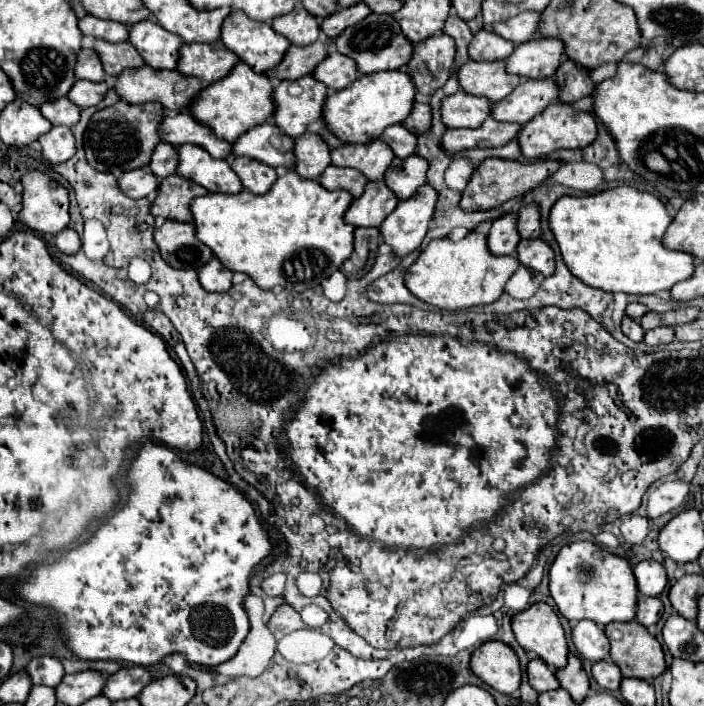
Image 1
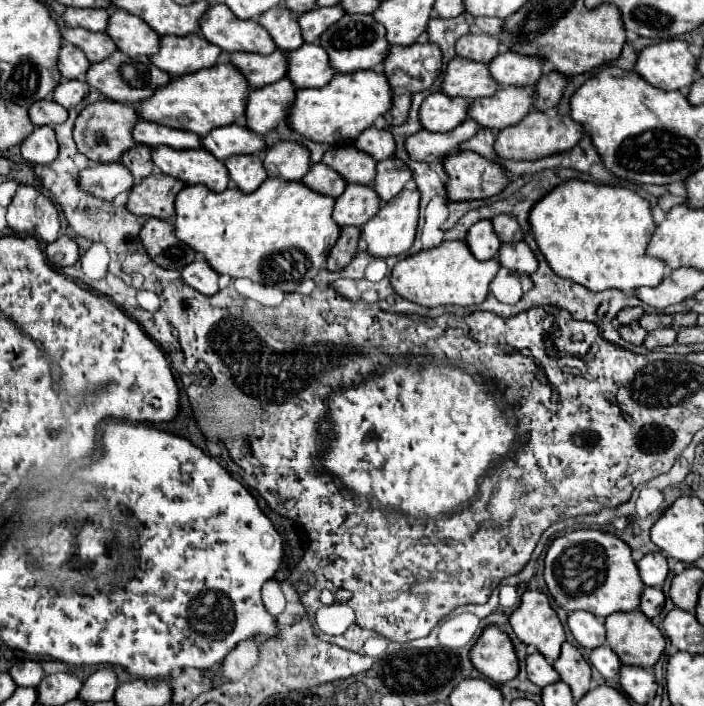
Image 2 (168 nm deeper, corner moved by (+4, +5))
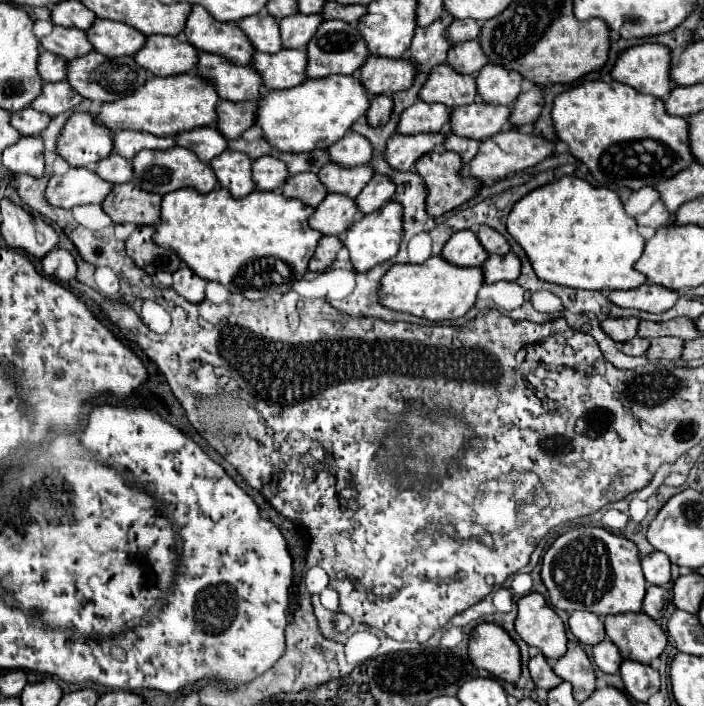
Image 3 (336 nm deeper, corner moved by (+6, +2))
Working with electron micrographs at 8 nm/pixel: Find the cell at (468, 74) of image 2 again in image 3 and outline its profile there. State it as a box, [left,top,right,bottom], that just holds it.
[419,64,477,108]

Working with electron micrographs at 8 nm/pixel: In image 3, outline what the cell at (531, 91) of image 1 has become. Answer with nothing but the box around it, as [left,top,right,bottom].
[449,102,509,142]

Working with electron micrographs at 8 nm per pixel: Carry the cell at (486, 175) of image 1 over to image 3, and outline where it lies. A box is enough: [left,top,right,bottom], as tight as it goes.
[415,150,479,216]

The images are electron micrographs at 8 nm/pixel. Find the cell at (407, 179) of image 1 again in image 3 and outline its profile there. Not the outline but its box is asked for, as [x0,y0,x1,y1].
[355,176,393,216]

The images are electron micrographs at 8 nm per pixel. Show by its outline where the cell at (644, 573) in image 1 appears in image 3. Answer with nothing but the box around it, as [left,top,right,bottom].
[641,552,671,586]

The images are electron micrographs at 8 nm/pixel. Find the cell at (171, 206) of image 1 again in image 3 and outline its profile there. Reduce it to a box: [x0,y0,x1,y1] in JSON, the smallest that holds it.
[101,182,161,226]

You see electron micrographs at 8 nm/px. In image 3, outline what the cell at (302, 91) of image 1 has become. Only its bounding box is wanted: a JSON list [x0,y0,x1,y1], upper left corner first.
[217,100,257,140]

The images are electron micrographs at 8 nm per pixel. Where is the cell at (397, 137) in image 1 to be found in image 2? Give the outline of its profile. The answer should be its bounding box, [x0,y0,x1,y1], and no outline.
[355,129,395,161]

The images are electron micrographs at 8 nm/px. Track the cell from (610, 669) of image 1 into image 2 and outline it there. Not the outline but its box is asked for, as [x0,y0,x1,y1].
[589,645,621,679]

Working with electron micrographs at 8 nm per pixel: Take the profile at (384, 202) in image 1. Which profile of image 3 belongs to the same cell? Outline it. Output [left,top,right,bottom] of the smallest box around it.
[309,194,357,236]

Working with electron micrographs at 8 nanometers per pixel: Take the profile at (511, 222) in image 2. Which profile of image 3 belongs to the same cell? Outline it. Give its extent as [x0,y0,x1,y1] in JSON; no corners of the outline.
[475,226,509,256]

